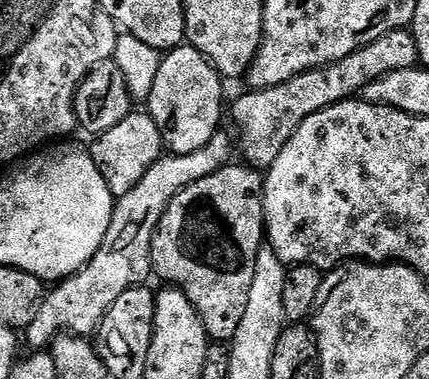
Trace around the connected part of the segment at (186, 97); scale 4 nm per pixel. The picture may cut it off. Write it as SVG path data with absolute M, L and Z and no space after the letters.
M182 44L177 48L170 49L161 59L158 66L156 81L153 82L152 93L150 98L147 101L147 111L150 113L151 117L155 122L157 122L158 129L161 130L164 147L172 154L180 156L181 154L191 154L194 150L199 150L201 147L207 145L209 141L215 136L215 133L220 129L221 114L225 112L225 104L223 108L223 78L219 75L219 72L216 71L214 64L207 60L199 51L196 45L192 44Z

